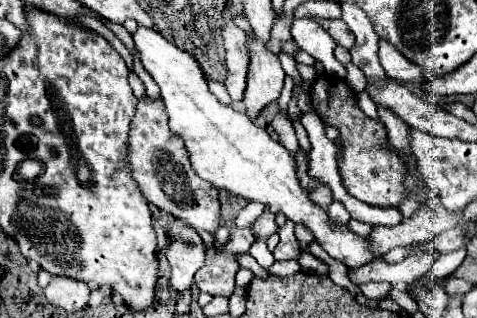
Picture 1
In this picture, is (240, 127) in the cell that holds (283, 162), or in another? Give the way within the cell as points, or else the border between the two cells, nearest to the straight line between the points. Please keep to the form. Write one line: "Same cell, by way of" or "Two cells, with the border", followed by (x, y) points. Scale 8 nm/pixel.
Same cell, by way of (255, 156)

